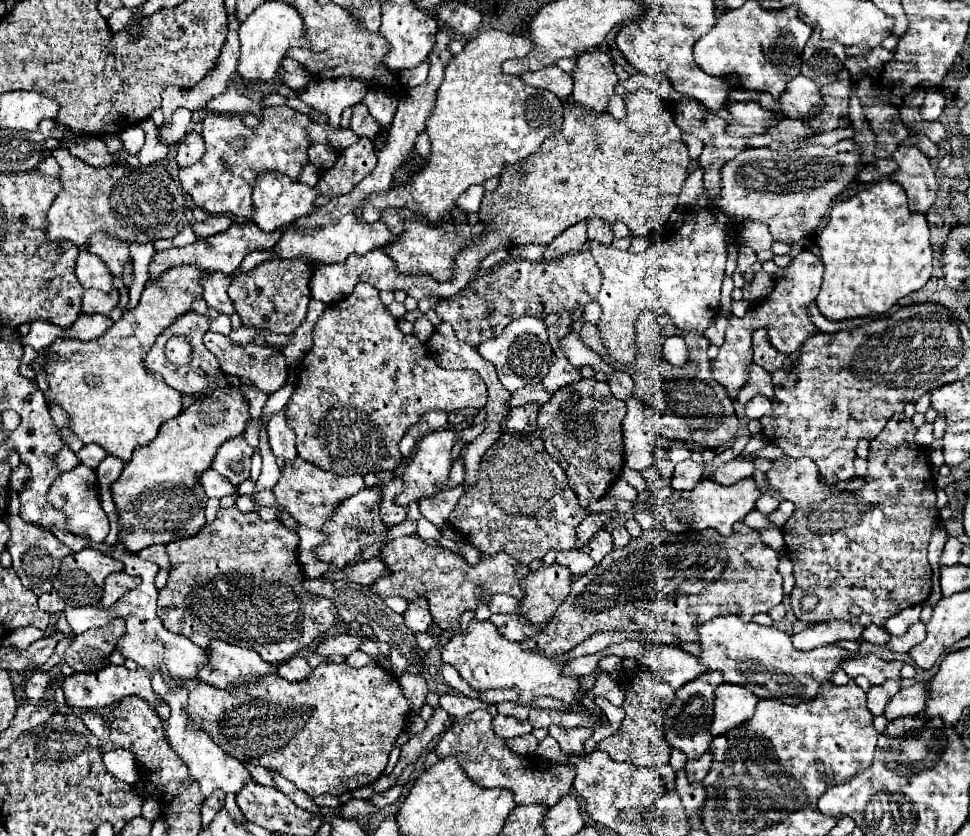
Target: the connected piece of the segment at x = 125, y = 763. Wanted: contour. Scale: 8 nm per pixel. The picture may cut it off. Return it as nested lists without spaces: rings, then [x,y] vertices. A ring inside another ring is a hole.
[[[115,749],[103,755],[103,763],[111,775],[129,783],[129,779],[139,779],[139,771],[135,767],[135,753],[127,749]]]

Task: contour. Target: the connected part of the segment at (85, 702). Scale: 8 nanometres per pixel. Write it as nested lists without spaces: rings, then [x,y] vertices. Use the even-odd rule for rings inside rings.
[[[103,667],[101,671],[95,673],[73,673],[71,677],[67,677],[63,681],[63,693],[67,699],[67,705],[73,709],[101,709],[107,707],[127,695],[137,695],[145,701],[149,701],[151,705],[155,705],[159,699],[159,695],[153,693],[151,689],[151,679],[149,679],[149,671],[145,669],[137,669],[137,671],[129,671],[127,667]]]

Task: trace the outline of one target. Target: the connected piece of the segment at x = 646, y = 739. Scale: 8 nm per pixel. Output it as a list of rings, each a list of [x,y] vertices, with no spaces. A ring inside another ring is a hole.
[[[635,669],[637,679],[625,677],[623,689],[625,689],[625,719],[619,727],[619,733],[603,739],[597,743],[599,751],[605,751],[613,761],[625,761],[637,767],[661,767],[669,761],[671,747],[665,743],[663,737],[663,713],[675,699],[675,689],[661,679],[661,675],[653,675],[653,671],[647,669]]]

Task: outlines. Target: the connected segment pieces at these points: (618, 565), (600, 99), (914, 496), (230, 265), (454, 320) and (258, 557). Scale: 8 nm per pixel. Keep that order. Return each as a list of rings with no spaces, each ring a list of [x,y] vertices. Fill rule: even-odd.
[[[743,521],[737,523],[735,535],[729,537],[729,539],[725,539],[725,537],[719,535],[717,531],[681,533],[681,535],[677,535],[677,533],[665,531],[663,527],[655,527],[655,529],[643,531],[639,537],[633,537],[627,547],[613,549],[613,551],[607,553],[607,555],[601,559],[601,563],[597,563],[589,573],[585,573],[585,575],[581,575],[579,579],[575,579],[573,585],[571,585],[569,597],[565,599],[565,603],[561,603],[561,605],[557,607],[553,621],[549,621],[545,627],[541,627],[541,633],[539,633],[539,635],[533,635],[531,639],[525,639],[521,645],[523,645],[523,647],[529,647],[529,649],[543,649],[543,651],[549,653],[549,655],[559,655],[559,653],[563,653],[563,651],[571,651],[577,643],[585,641],[587,637],[591,637],[593,633],[599,633],[599,631],[653,631],[653,633],[663,633],[663,631],[665,631],[665,633],[675,635],[675,637],[681,639],[681,641],[695,641],[695,643],[697,643],[697,627],[695,627],[695,625],[701,623],[701,621],[705,623],[705,621],[709,621],[709,619],[725,617],[725,615],[739,615],[739,617],[743,617],[745,621],[751,621],[753,615],[757,615],[757,613],[767,613],[773,605],[781,603],[781,601],[783,601],[783,589],[781,589],[781,573],[777,571],[777,563],[779,563],[779,553],[777,553],[773,547],[765,545],[765,543],[761,541],[761,533],[759,533],[757,529],[747,527]]]
[[[589,51],[581,55],[577,59],[573,79],[573,99],[593,115],[605,113],[609,97],[615,95],[615,85],[619,83],[611,59],[603,51]]]
[[[895,413],[887,421],[885,429],[871,441],[871,451],[867,457],[869,475],[865,477],[865,485],[857,491],[841,491],[833,485],[827,485],[811,459],[781,457],[773,461],[773,467],[767,471],[771,487],[779,493],[781,499],[789,499],[795,503],[793,517],[783,525],[783,537],[795,573],[791,607],[801,621],[809,625],[833,619],[853,621],[849,617],[849,607],[859,605],[863,607],[863,615],[857,621],[863,627],[871,623],[883,625],[883,621],[887,621],[889,617],[895,617],[899,611],[921,603],[931,595],[931,565],[927,561],[927,545],[931,537],[931,527],[939,517],[939,511],[935,507],[929,457],[915,443],[915,433],[917,427],[913,425],[913,421],[903,413]],[[807,593],[813,593],[819,599],[813,611],[799,609],[799,603]]]
[[[233,223],[227,231],[219,233],[219,235],[213,235],[213,237],[207,237],[203,241],[197,241],[193,245],[187,245],[187,247],[181,247],[181,249],[165,249],[165,251],[159,251],[153,255],[153,261],[149,265],[149,273],[151,273],[151,279],[157,279],[163,271],[167,271],[169,267],[175,267],[175,265],[197,265],[209,273],[213,271],[219,271],[219,273],[233,273],[241,261],[245,259],[245,255],[253,253],[253,251],[271,251],[277,241],[281,239],[281,235],[287,231],[289,227],[281,227],[277,231],[271,231],[271,233],[265,233],[261,231],[255,223],[249,223],[249,225],[239,225],[239,223]]]
[[[589,251],[569,253],[557,261],[517,259],[473,279],[461,293],[443,299],[435,311],[455,329],[455,335],[459,339],[477,347],[479,343],[499,335],[509,321],[523,315],[545,319],[547,315],[557,311],[575,311],[577,307],[585,307],[597,297],[599,289],[601,271]]]
[[[235,507],[219,509],[215,521],[205,525],[197,535],[177,539],[167,545],[173,569],[157,599],[163,625],[203,649],[209,649],[213,639],[221,639],[231,645],[259,651],[267,663],[285,663],[303,647],[315,645],[335,629],[339,613],[329,599],[305,591],[305,573],[295,557],[297,543],[297,533],[287,529],[281,521],[267,523],[259,517],[259,513],[241,513]]]

